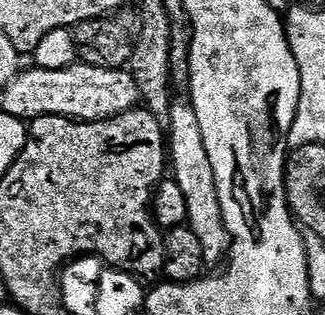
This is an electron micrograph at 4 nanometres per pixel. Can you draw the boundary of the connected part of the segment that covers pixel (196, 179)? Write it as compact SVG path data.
M174 102L170 105L168 164L172 169L172 179L180 186L180 191L184 194L184 202L188 204L186 224L196 234L196 238L200 238L200 246L204 248L207 265L217 265L227 255L230 235L224 226L220 198L216 194L216 174L212 174L212 162L208 162L208 150L204 150L204 134L200 134L200 122L196 122L196 110L188 102L182 104Z

